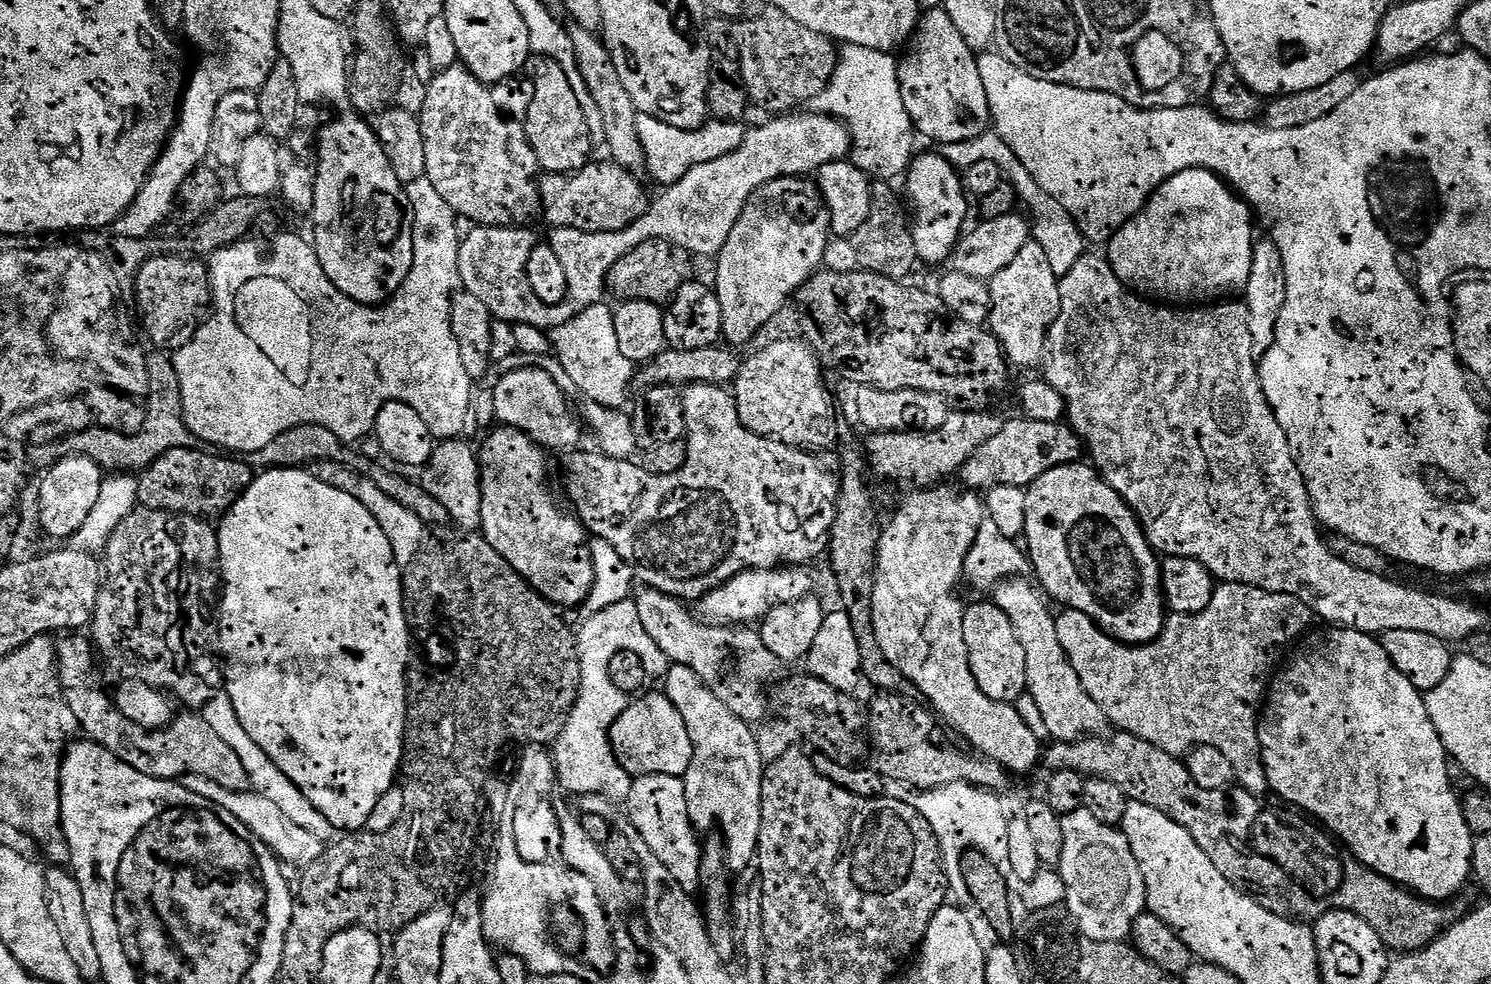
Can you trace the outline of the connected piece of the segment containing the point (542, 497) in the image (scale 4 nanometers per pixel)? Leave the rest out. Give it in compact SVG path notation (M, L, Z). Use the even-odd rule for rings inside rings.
M496 426L496 429L485 438L484 445L479 445L478 448L481 498L479 531L482 533L484 539L487 540L488 544L494 546L494 550L498 550L498 554L502 554L504 561L507 562L507 564L511 566L512 569L515 570L538 595L544 597L544 599L553 606L559 606L561 609L563 609L562 607L572 608L575 604L580 606L585 603L595 578L595 572L592 566L592 557L589 555L589 545L586 543L586 540L584 542L584 536L586 537L584 526L576 519L575 515L568 513L567 516L567 514L564 513L554 501L552 501L552 496L548 493L548 488L545 485L548 480L546 476L548 460L544 456L547 456L545 449L541 448L539 444L535 444L526 434L522 434L513 428Z

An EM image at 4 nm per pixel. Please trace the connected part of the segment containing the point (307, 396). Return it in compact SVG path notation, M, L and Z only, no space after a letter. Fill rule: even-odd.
M426 178L407 184L406 204L410 209L410 228L412 224L412 252L410 248L408 276L404 280L404 285L396 291L391 300L386 300L379 306L359 304L350 298L346 298L346 294L338 291L330 282L330 278L326 278L326 274L316 257L315 247L305 237L304 241L302 237L295 236L292 232L282 233L273 242L272 248L276 252L259 252L257 246L250 242L251 240L241 240L209 255L208 269L211 287L218 292L220 288L220 292L224 296L232 296L232 302L230 308L223 310L222 320L201 323L195 329L194 335L196 337L177 354L176 360L174 359L182 420L187 431L193 437L210 444L216 444L221 450L227 450L229 453L239 454L262 450L262 446L266 446L266 442L278 438L278 434L282 434L282 430L290 430L294 426L300 425L320 425L330 430L344 443L354 444L361 438L373 433L376 415L380 412L380 407L392 400L401 400L404 404L410 405L414 410L418 410L418 414L423 420L429 422L469 418L469 408L474 401L474 395L472 395L474 381L472 377L466 374L466 370L462 366L462 358L458 354L458 342L454 338L452 323L450 322L452 293L457 291L460 279L458 254L460 253L462 236L459 231L456 233L458 217L456 211L449 204L442 202L438 190L434 190L434 186Z

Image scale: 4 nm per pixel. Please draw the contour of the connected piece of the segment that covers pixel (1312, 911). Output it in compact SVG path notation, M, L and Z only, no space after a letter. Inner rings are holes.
M1116 730L1113 733L1109 740L1103 740L1105 737L1097 734L1075 740L1072 744L1053 743L1045 751L1044 763L1051 771L1074 770L1085 778L1114 782L1114 786L1118 786L1118 790L1122 790L1122 794L1126 794L1131 803L1154 806L1154 810L1178 822L1178 826L1185 828L1190 838L1194 838L1194 842L1202 846L1214 870L1218 870L1218 874L1222 874L1222 878L1226 878L1226 882L1234 885L1241 894L1258 902L1258 906L1270 910L1270 914L1293 922L1315 922L1331 911L1349 912L1360 918L1370 930L1374 930L1385 949L1393 953L1396 951L1396 954L1419 952L1466 914L1466 908L1456 904L1457 902L1421 900L1416 893L1385 876L1379 876L1351 855L1343 851L1335 852L1332 849L1333 837L1319 823L1305 818L1299 811L1280 802L1267 804L1267 799L1256 796L1253 792L1245 792L1239 786L1231 790L1202 790L1202 786L1198 786L1190 778L1187 763L1183 759L1175 760L1171 751L1157 748L1155 744L1130 732Z

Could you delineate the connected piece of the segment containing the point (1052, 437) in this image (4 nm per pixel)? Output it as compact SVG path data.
M1027 418L1005 419L1002 430L985 442L959 469L958 476L964 479L965 489L1012 486L1027 489L1042 474L1063 464L1075 464L1082 456L1082 441L1064 422L1038 422Z

